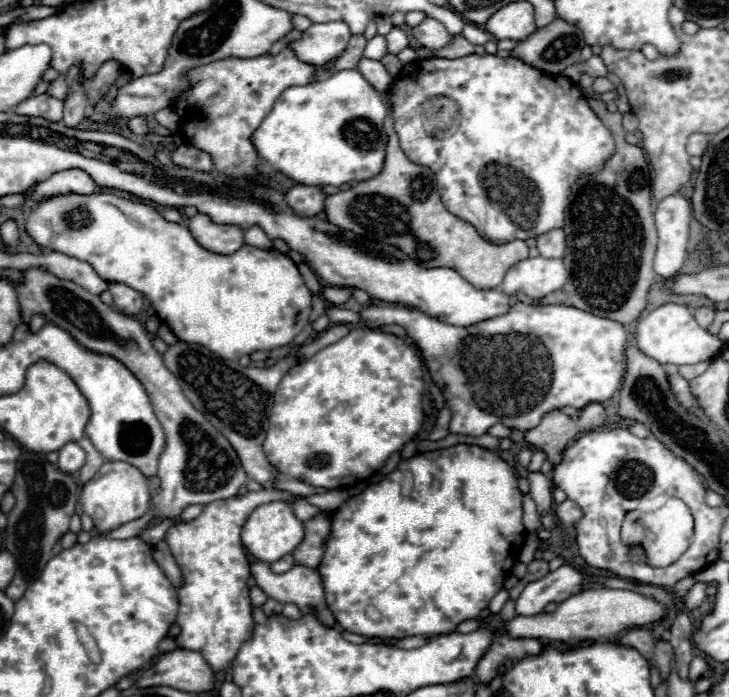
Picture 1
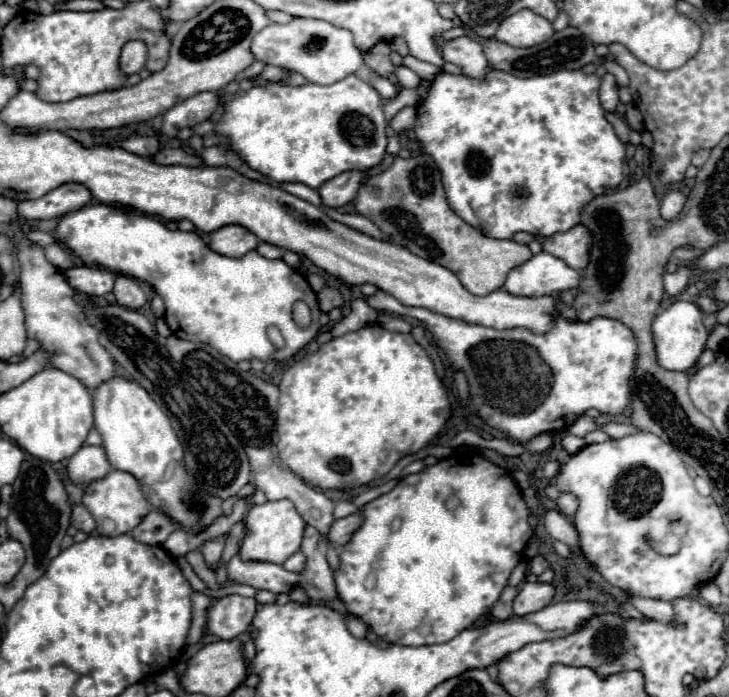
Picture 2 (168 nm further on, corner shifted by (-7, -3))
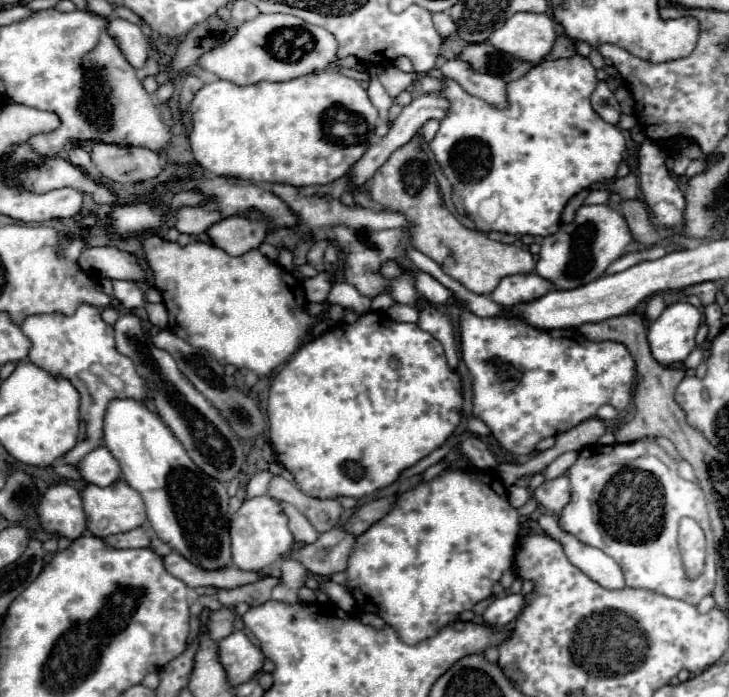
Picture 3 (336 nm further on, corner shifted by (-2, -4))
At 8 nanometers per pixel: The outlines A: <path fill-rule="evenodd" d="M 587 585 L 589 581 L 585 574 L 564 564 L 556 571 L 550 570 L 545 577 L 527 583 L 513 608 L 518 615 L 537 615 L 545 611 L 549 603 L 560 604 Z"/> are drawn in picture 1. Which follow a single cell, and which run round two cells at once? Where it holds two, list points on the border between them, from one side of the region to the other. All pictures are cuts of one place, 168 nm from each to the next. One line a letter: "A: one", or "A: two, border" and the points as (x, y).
A: one

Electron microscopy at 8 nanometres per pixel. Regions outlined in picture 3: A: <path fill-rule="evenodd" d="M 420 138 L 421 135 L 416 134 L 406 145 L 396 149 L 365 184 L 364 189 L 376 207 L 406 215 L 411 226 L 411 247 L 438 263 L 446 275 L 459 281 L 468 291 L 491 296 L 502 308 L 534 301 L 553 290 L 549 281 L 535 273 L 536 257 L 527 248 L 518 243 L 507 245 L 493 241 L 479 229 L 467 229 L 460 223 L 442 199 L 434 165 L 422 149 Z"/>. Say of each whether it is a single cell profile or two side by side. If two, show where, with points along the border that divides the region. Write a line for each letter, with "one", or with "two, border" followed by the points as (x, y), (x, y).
A: two, border (534, 272), (514, 273), (505, 276), (493, 289), (491, 295)

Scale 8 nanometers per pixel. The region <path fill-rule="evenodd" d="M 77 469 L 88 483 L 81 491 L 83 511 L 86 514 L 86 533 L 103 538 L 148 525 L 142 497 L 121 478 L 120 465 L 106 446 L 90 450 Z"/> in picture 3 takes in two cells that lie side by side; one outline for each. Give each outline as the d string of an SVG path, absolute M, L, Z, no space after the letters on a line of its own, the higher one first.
M106 446L90 450L77 469L88 484L98 487L109 487L121 478L120 465Z
M123 478L109 487L87 484L81 491L81 501L86 514L86 533L92 536L103 538L148 525L142 497Z

